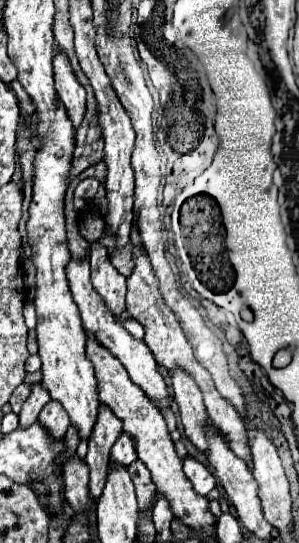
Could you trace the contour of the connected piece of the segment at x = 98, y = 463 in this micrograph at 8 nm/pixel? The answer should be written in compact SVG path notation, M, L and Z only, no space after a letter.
M100 405L98 421L88 443L86 463L90 467L90 495L96 501L102 495L102 485L106 483L106 467L110 463L110 449L122 433L122 421L112 413L110 407Z

